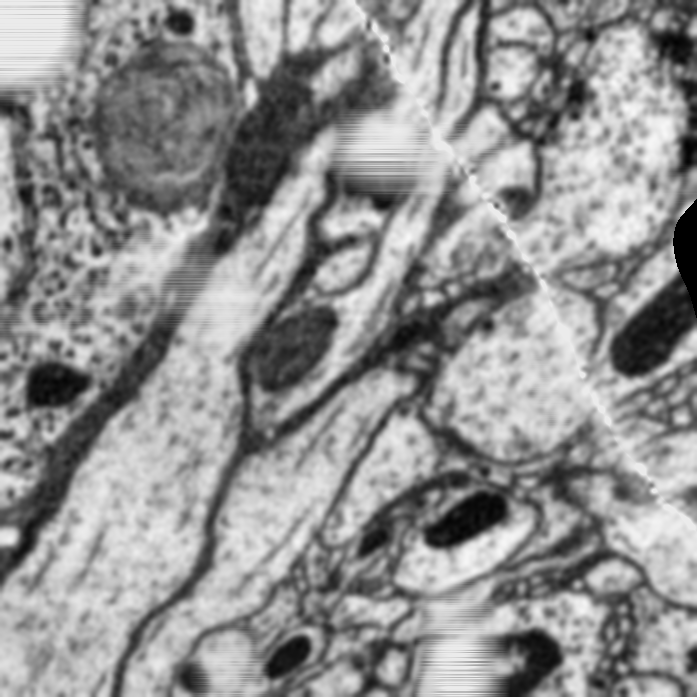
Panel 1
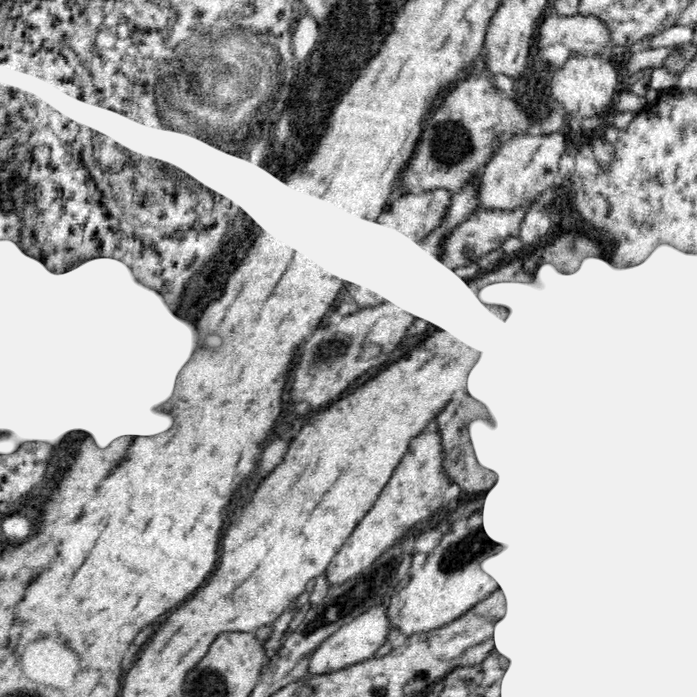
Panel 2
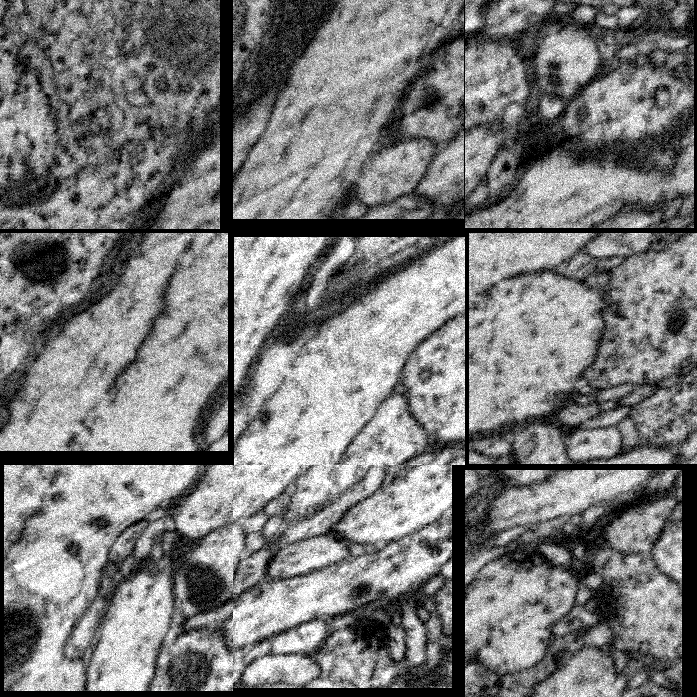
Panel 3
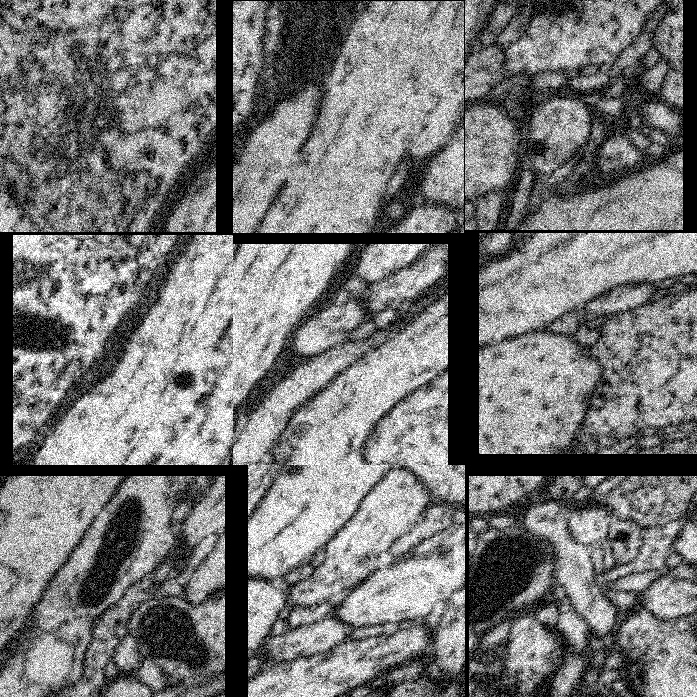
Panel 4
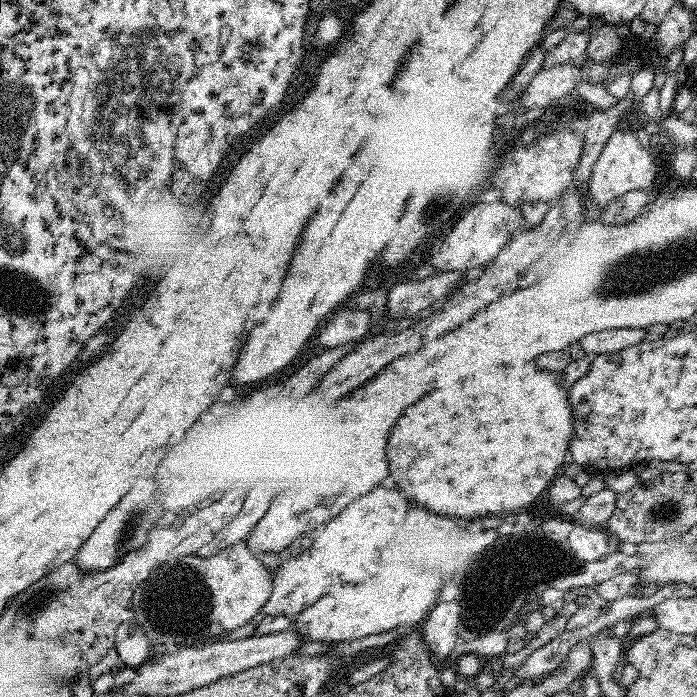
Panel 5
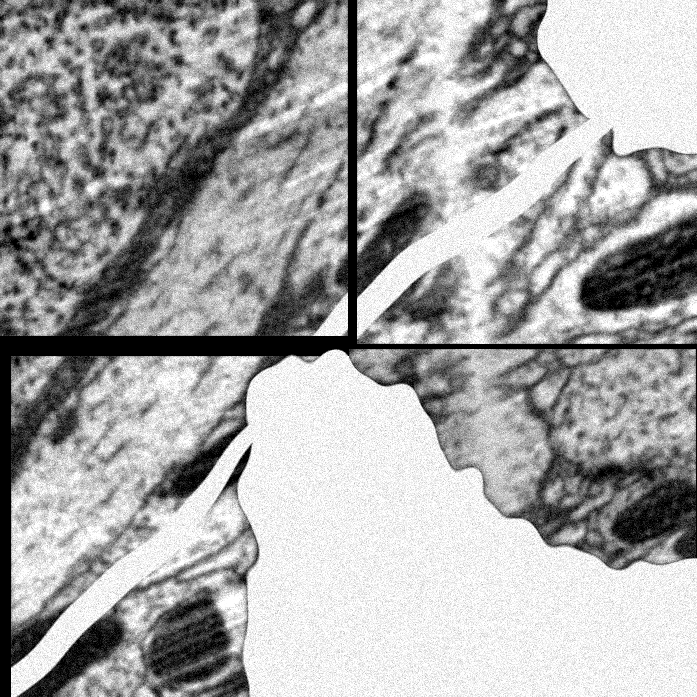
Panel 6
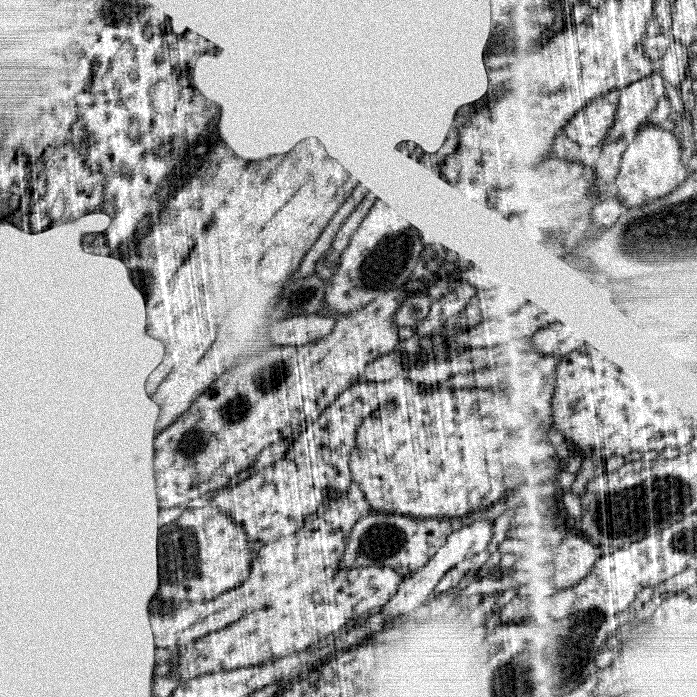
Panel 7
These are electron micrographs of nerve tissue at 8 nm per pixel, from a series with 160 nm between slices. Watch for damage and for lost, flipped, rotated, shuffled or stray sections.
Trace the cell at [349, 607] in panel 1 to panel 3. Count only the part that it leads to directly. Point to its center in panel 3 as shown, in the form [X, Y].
[299, 559]

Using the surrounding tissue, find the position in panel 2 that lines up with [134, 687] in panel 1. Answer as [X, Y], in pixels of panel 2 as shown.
[152, 693]

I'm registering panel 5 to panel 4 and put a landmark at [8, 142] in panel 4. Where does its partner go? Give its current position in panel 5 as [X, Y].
[72, 122]

